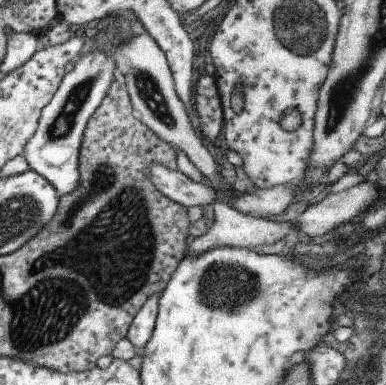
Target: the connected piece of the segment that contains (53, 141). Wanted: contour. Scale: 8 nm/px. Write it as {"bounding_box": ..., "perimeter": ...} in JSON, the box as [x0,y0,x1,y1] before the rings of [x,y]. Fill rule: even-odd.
{"bounding_box":[22,47,116,196],"perimeter":[[[92,47],[89,53],[78,57],[74,70],[64,75],[56,93],[42,108],[38,126],[25,144],[22,154],[29,169],[46,178],[59,196],[72,194],[80,186],[79,153],[83,133],[90,116],[106,98],[106,91],[112,84],[116,70],[115,59],[110,53],[94,52],[94,49]]]}

